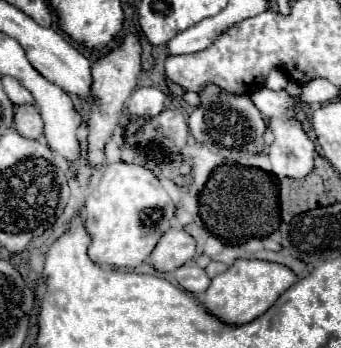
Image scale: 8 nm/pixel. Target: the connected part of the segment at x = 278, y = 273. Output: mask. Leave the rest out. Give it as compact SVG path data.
M239 258L223 274L211 280L211 286L203 296L203 306L227 324L247 324L259 318L259 314L267 312L273 306L273 302L295 282L297 282L297 274L283 264L269 262L269 260Z

